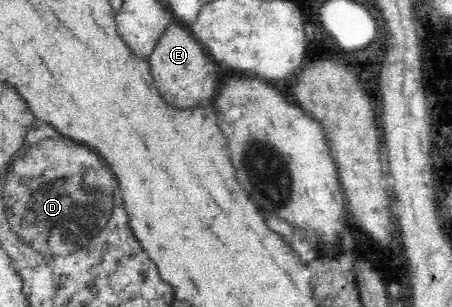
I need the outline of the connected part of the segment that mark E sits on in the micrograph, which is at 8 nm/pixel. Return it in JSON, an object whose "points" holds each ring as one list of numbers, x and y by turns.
{"points":[[175,18,170,19,166,25,148,59,156,88,174,106,192,106,196,102,208,102,219,86,218,72,221,66,194,38,189,28]]}

